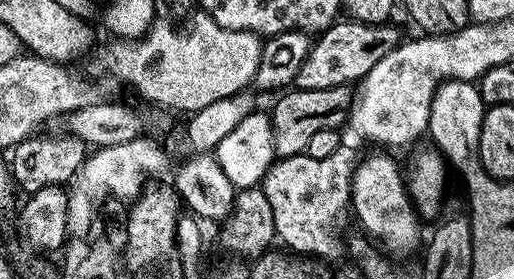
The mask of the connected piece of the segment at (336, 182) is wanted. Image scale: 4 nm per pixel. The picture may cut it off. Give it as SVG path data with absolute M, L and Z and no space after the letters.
M348 146L339 147L335 150L335 154L327 154L327 158L319 158L318 160L304 154L274 159L259 187L265 196L267 216L273 222L276 239L282 240L286 244L282 245L290 253L302 254L322 262L337 260L341 255L346 255L346 241L344 239L341 241L341 236L337 233L337 228L333 223L350 207L353 172L357 169L358 163L359 156L356 156Z

